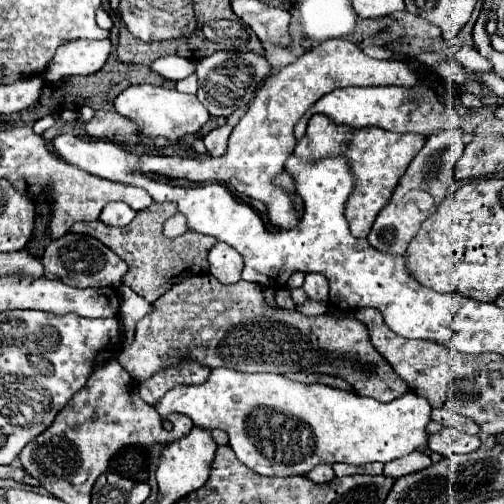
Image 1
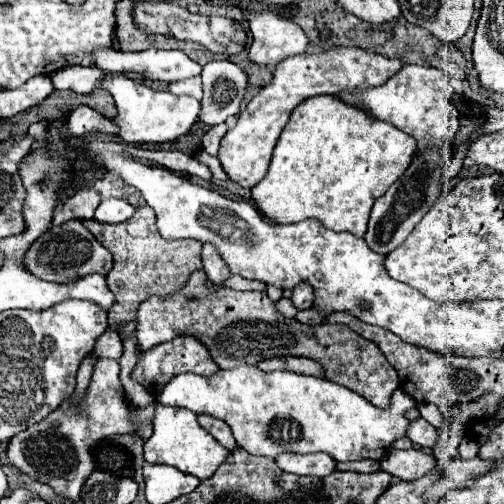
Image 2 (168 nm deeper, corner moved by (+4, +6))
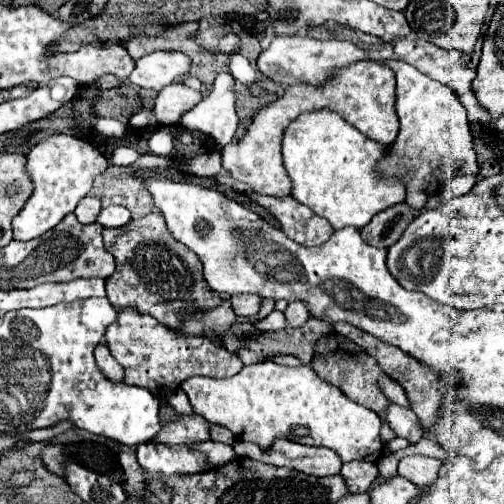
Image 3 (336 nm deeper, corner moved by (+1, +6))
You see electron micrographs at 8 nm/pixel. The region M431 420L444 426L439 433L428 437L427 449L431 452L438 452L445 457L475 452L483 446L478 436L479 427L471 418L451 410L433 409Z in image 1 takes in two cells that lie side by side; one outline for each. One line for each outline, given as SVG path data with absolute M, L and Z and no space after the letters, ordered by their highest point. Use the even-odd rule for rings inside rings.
M433 409L431 412L431 420L439 422L444 427L452 427L466 434L478 434L478 425L471 418L464 417L456 412L446 409Z
M444 427L439 433L428 437L427 449L445 457L475 452L482 446L478 434L466 434L452 427Z

